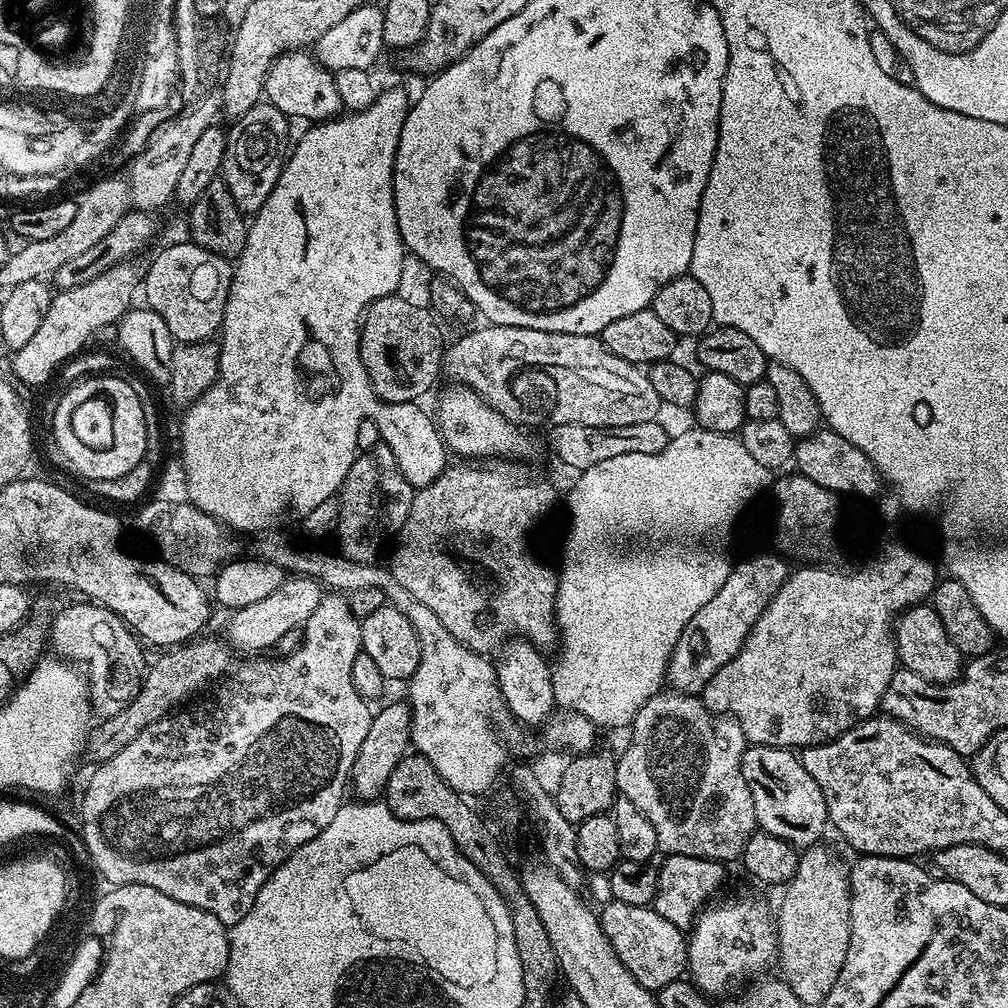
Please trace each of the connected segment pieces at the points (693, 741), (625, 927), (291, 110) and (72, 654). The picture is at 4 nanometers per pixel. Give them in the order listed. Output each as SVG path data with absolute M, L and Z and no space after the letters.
M657 694L647 700L638 710L638 714L631 722L630 733L632 737L624 748L624 753L618 756L616 761L616 790L623 799L634 802L642 814L646 814L650 826L654 826L654 834L658 834L660 843L659 851L670 856L693 856L694 858L706 858L707 860L739 861L744 854L746 842L751 838L753 832L757 831L756 811L754 810L754 798L750 794L748 779L742 774L740 759L744 757L746 741L742 730L736 725L735 720L714 713L704 705L703 699L696 694Z
M614 899L607 901L608 905L604 909L599 909L598 919L614 954L634 974L634 978L643 988L649 990L659 990L665 988L670 982L681 979L685 975L686 965L688 963L688 942L685 933L674 922L666 922L662 914L658 914L655 907L652 906L630 906L626 902L618 902Z
M304 50L285 52L272 61L264 80L264 96L267 103L292 120L298 117L311 123L323 123L344 110L333 73L321 67L315 57Z
M91 602L80 603L84 604L72 604L57 611L50 629L50 644L56 647L57 657L84 664L91 707L95 711L97 708L101 717L113 716L138 694L146 671L142 644L136 633L109 608Z

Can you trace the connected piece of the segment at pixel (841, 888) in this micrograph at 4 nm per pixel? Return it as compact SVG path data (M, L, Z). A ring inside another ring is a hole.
M813 846L811 848L803 849L800 857L800 865L796 871L796 877L788 881L786 887L783 889L784 897L780 900L780 912L775 913L776 918L776 951L778 953L778 969L779 975L782 977L784 983L790 986L790 990L794 990L794 994L805 1006L819 1006L824 1001L826 994L830 994L830 986L834 986L834 982L838 982L838 974L842 970L842 962L846 962L846 950L850 946L850 898L852 891L848 889L848 873L847 867L843 868L840 865L840 860L828 848L820 848L821 846Z

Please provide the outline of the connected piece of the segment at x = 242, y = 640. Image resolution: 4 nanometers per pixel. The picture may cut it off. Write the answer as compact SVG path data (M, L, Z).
M293 575L285 579L285 582L274 594L262 598L258 602L253 602L250 606L242 606L231 613L228 620L228 636L226 640L237 653L258 654L262 648L275 649L280 643L280 639L290 630L295 628L303 629L304 623L314 614L314 606L318 606L322 595L322 588L311 576Z

